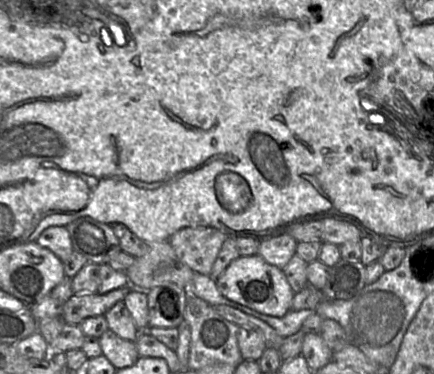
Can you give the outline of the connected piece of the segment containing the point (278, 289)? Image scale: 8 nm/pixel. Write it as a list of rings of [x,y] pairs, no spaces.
[[[259,255],[239,256],[216,279],[217,288],[229,300],[249,307],[259,313],[282,317],[292,310],[295,292],[282,269],[267,263]]]

